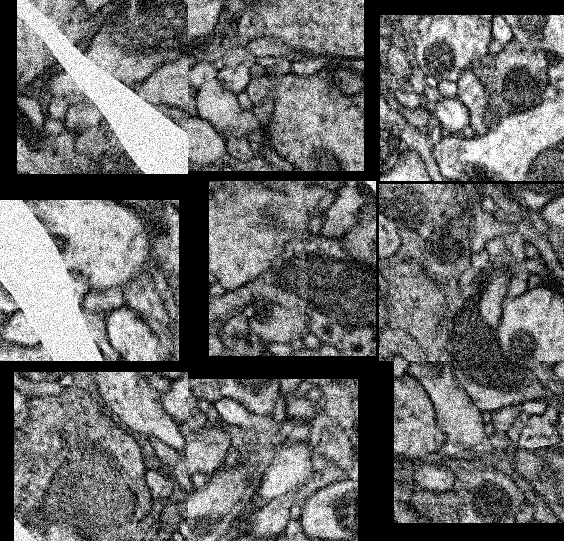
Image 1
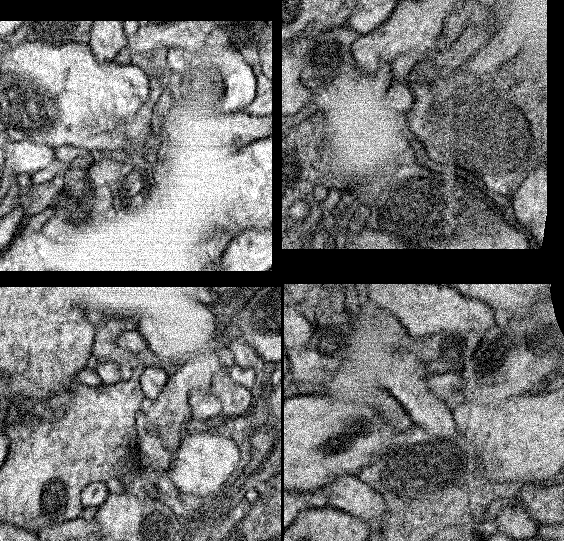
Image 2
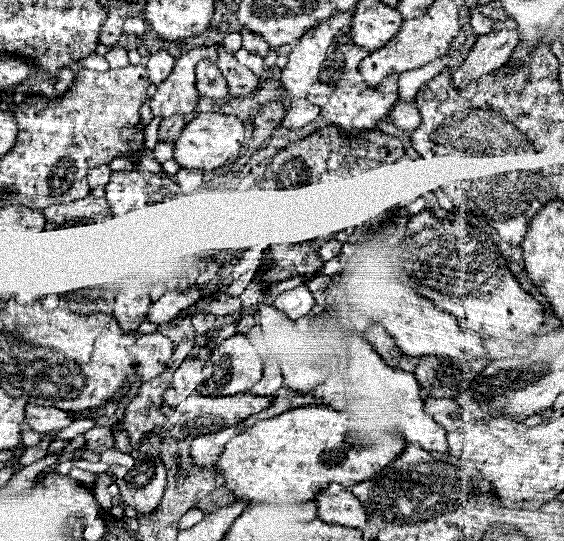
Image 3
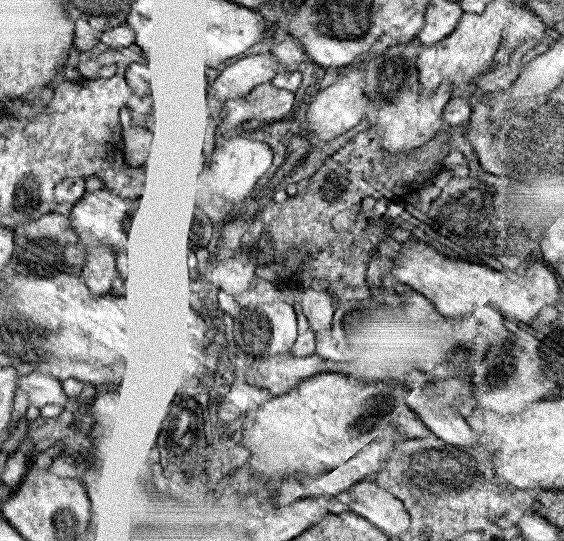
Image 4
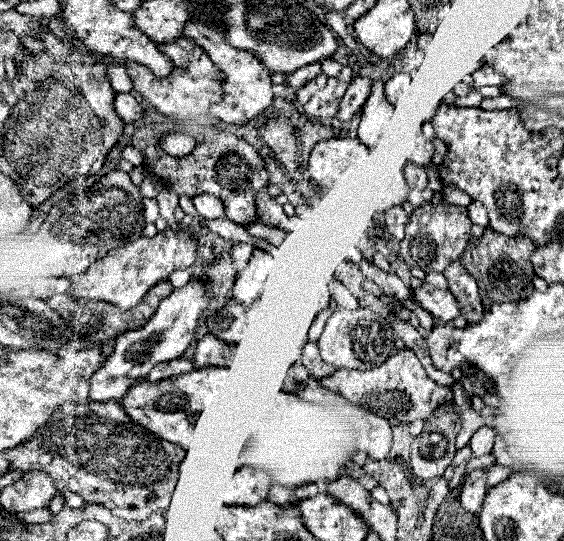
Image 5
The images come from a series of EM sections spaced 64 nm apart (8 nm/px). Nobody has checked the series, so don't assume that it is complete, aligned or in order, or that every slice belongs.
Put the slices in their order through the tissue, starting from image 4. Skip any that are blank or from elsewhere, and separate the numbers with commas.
4, 2, 3, 5, 1

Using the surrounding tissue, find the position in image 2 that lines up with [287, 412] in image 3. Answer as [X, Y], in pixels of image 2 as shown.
[294, 398]

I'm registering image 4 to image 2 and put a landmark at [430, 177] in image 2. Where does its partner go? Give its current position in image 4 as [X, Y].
[482, 188]

